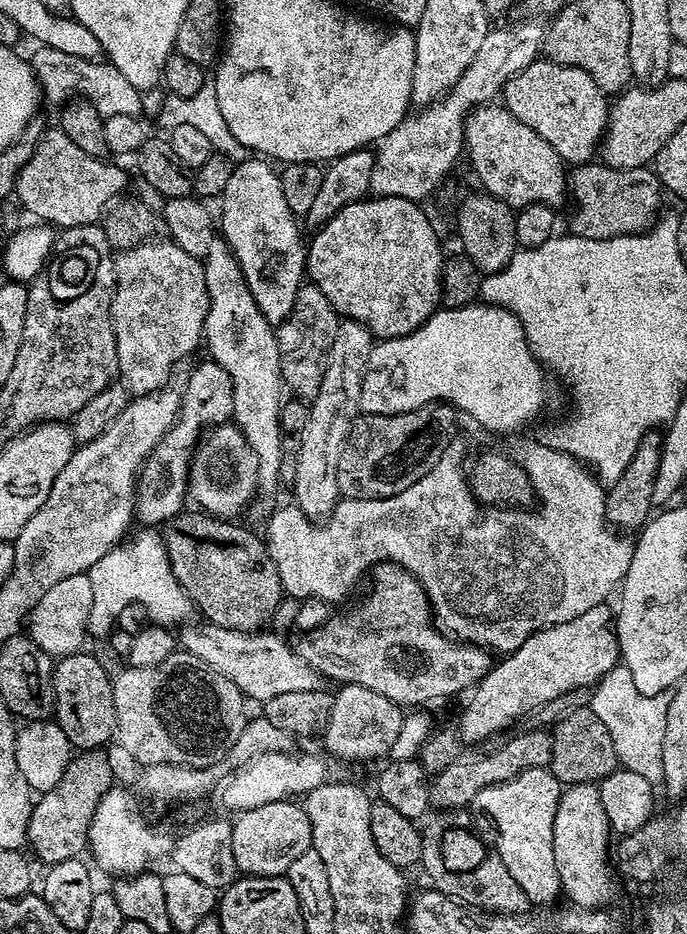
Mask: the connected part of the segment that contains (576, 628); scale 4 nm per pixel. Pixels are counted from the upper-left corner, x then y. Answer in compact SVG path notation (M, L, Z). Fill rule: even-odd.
M607 603L599 604L586 610L586 614L578 614L578 618L570 618L570 622L543 628L526 638L518 650L507 653L501 664L499 661L489 668L467 697L468 705L460 718L459 739L488 740L552 698L570 690L592 688L611 668L617 667L620 644L616 641L614 612L608 607Z

